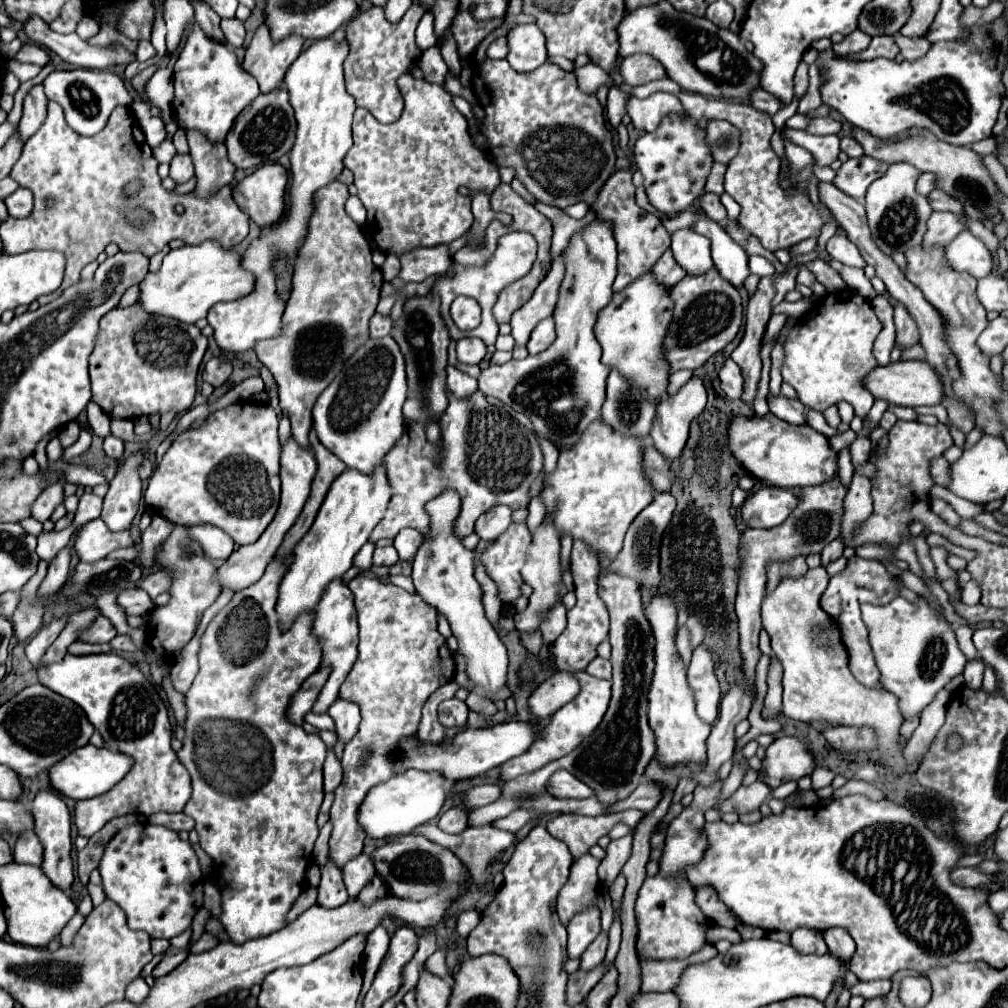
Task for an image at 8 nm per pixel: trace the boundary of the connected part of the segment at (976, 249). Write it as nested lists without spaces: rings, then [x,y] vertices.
[[[969,230],[959,232],[953,242],[945,246],[945,262],[949,268],[967,272],[975,278],[983,278],[991,270],[991,256],[987,246]]]

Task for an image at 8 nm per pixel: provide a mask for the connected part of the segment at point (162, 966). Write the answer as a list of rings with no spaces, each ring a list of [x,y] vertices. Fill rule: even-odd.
[[[181,950],[181,952],[177,952],[177,954],[173,954],[173,956],[165,956],[157,966],[155,966],[155,970],[153,970],[153,976],[155,978],[161,978],[161,976],[165,976],[165,974],[169,974],[171,970],[175,970],[185,958],[189,956],[189,952],[187,950]]]

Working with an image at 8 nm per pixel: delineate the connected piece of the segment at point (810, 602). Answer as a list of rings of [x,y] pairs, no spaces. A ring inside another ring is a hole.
[[[823,566],[807,570],[801,578],[783,578],[773,592],[767,592],[761,606],[763,628],[771,638],[773,654],[783,666],[783,716],[791,720],[811,722],[829,720],[845,726],[871,726],[877,732],[879,750],[885,754],[887,762],[899,770],[909,772],[903,758],[903,746],[899,744],[899,728],[903,716],[897,706],[897,696],[877,688],[867,688],[859,684],[849,666],[847,650],[841,642],[837,624],[821,610],[819,598],[827,588],[829,574]]]

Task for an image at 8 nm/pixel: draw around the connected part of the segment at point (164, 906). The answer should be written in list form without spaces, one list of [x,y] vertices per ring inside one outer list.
[[[129,824],[121,828],[111,842],[105,846],[105,852],[99,862],[99,874],[101,874],[101,884],[109,900],[117,902],[123,912],[127,914],[127,922],[131,930],[143,930],[151,938],[173,938],[185,932],[193,916],[203,904],[203,890],[197,884],[201,880],[201,866],[197,860],[197,854],[191,846],[191,842],[185,842],[179,838],[177,832],[157,826],[157,824]]]

